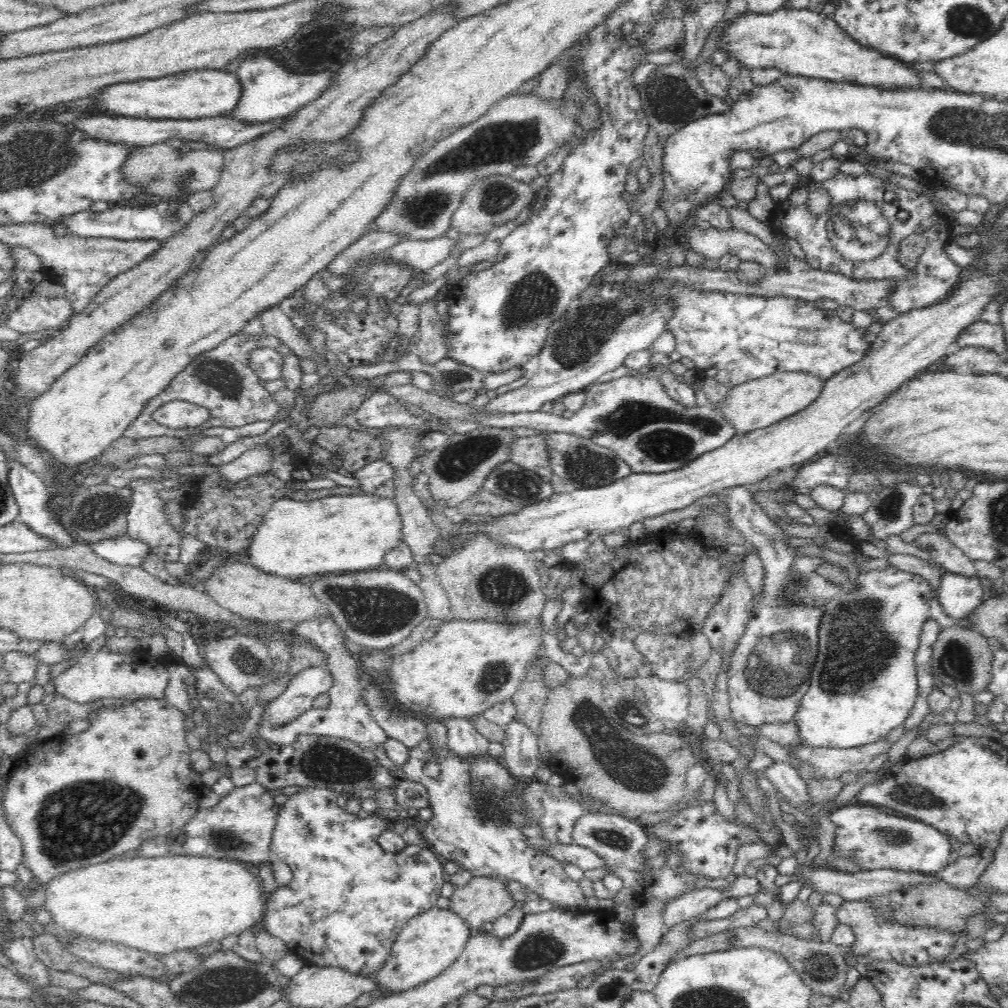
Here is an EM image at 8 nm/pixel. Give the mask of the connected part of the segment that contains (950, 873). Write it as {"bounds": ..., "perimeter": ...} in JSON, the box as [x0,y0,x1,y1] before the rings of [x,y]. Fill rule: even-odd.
{"bounds":[937,855,987,890],"perimeter":[[[987,855],[958,856],[955,861],[948,863],[943,870],[940,870],[937,877],[952,887],[968,890],[974,884],[978,884],[982,872],[987,868],[987,863]]]}

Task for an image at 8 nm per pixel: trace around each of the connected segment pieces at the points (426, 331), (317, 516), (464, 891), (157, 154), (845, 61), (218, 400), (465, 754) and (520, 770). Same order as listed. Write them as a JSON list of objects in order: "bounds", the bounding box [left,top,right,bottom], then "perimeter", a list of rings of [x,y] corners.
[{"bounds":[415,296,448,364],"perimeter":[[[434,296],[420,307],[419,334],[415,348],[420,360],[426,364],[436,364],[448,354],[445,335],[440,333],[441,318],[436,312],[436,303],[440,297]]]},{"bounds":[247,493,403,579],"perimeter":[[[370,493],[359,495],[331,495],[310,501],[296,501],[288,497],[276,500],[264,516],[262,525],[247,549],[250,564],[283,579],[316,575],[341,575],[350,571],[381,568],[383,558],[403,542],[403,524],[395,497],[382,498]]]},{"bounds":[449,876,517,936],"perimeter":[[[488,876],[474,877],[466,886],[455,888],[450,900],[449,910],[468,924],[471,936],[481,934],[485,922],[493,923],[517,902],[508,891],[507,881]]]},{"bounds":[122,142,224,200],"perimeter":[[[164,142],[148,147],[133,147],[122,171],[126,175],[126,181],[142,187],[141,194],[186,200],[199,190],[212,190],[219,181],[223,164],[224,152],[220,150],[201,149],[182,153]]]},{"bounds":[718,5,922,88],"perimeter":[[[789,5],[770,12],[770,14],[754,14],[746,12],[738,16],[734,22],[724,26],[724,34],[718,40],[720,49],[726,51],[728,59],[736,59],[742,66],[753,68],[780,69],[783,74],[805,76],[809,79],[833,80],[836,82],[850,82],[877,86],[878,88],[922,88],[920,71],[906,66],[904,62],[882,55],[880,52],[862,47],[852,39],[846,31],[838,26],[832,18],[813,8],[791,9]]]},{"bounds":[123,332,283,439],"perimeter":[[[238,332],[234,337],[227,338],[206,352],[202,352],[192,360],[186,368],[182,369],[170,380],[170,386],[152,398],[146,407],[141,411],[141,416],[123,433],[124,437],[131,439],[146,439],[152,437],[175,437],[184,439],[188,432],[172,430],[166,426],[157,424],[152,417],[154,411],[173,401],[190,402],[191,404],[202,406],[210,412],[209,420],[202,428],[226,427],[240,428],[258,421],[272,421],[281,408],[273,399],[273,394],[269,393],[264,384],[260,384],[260,377],[251,370],[248,357],[249,352],[257,348],[273,348],[283,344],[276,336],[270,336],[262,332],[257,335],[248,335]]]},{"bounds":[440,717,489,760],"perimeter":[[[450,717],[440,721],[447,728],[447,746],[454,756],[474,760],[488,753],[489,740],[477,731],[469,719]]]},{"bounds":[501,718,542,779],"perimeter":[[[515,718],[505,726],[501,760],[515,779],[522,776],[535,778],[534,774],[542,768],[538,742],[538,735],[520,719]]]}]

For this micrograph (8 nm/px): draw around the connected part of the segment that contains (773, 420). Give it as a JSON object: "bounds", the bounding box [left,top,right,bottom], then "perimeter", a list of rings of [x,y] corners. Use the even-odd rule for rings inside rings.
{"bounds":[718,371,826,434],"perimeter":[[[776,371],[774,374],[738,384],[718,408],[721,408],[723,416],[734,426],[737,434],[747,434],[777,424],[811,406],[821,396],[824,382],[826,379],[804,371]]]}

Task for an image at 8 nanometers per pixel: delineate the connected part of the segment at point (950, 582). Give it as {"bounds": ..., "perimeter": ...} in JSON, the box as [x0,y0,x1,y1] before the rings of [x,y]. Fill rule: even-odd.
{"bounds":[938,572,987,620],"perimeter":[[[954,572],[942,574],[938,591],[943,612],[959,620],[966,619],[987,599],[986,589],[980,578]]]}

